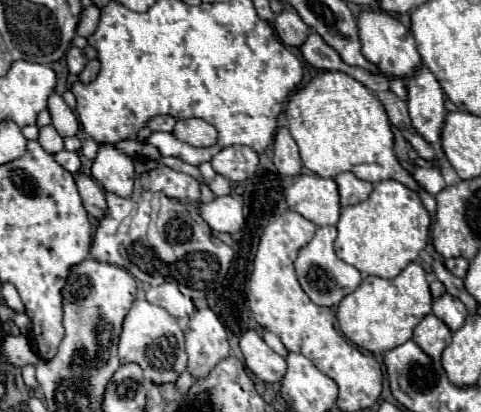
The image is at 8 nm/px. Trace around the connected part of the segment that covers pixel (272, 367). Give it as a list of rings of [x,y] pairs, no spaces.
[[[245,330],[241,340],[239,340],[241,352],[245,356],[245,364],[247,368],[263,382],[281,382],[287,364],[285,358],[281,358],[279,354],[275,354],[265,340],[255,332],[255,330]]]

